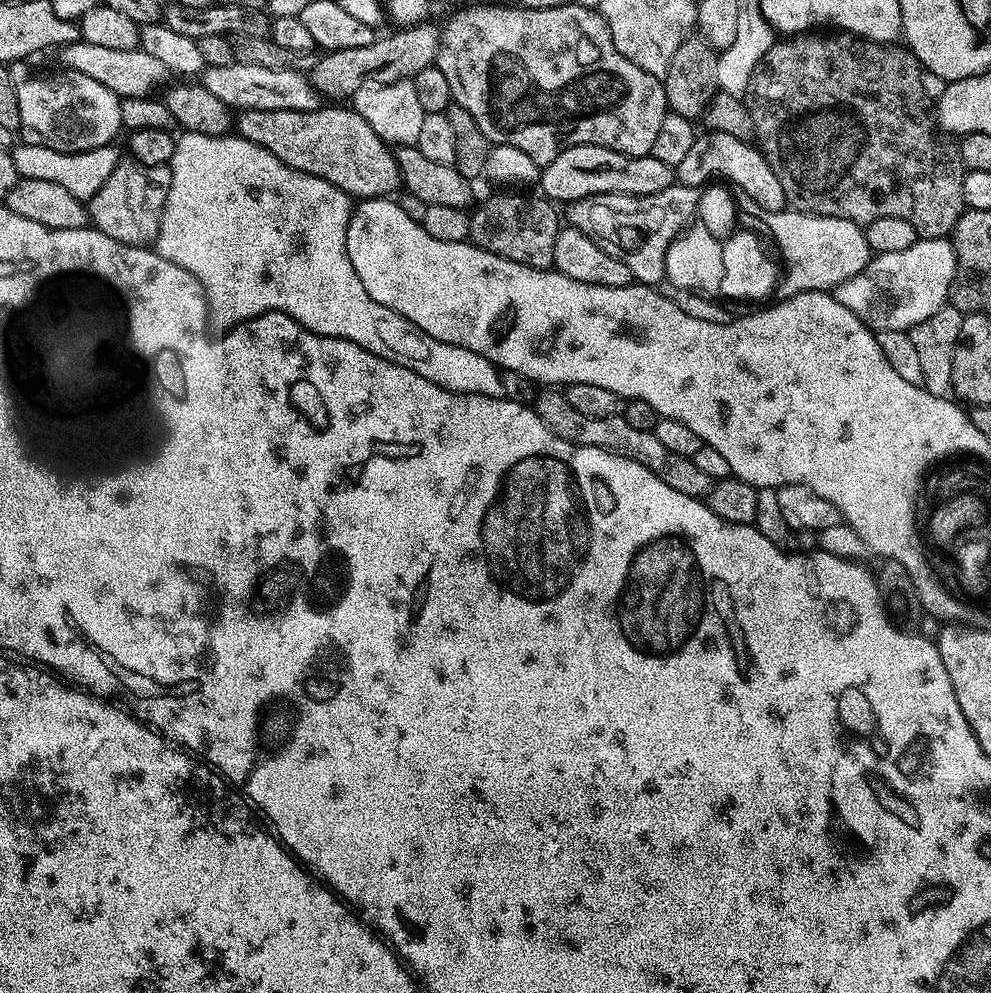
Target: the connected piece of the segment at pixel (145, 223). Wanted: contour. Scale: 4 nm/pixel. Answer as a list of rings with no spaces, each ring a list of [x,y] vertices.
[[[131,158],[121,159],[116,172],[102,186],[102,190],[87,201],[91,223],[99,232],[120,244],[155,245],[171,181],[172,169],[167,164],[146,166]]]

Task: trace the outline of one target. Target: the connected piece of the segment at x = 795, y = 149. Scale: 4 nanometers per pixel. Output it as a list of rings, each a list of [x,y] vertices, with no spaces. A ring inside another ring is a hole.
[[[797,34],[780,42],[773,43],[772,48],[758,62],[754,74],[748,83],[746,103],[748,113],[754,122],[752,131],[755,143],[764,153],[766,162],[770,162],[770,170],[775,183],[784,191],[791,207],[798,212],[808,212],[811,216],[833,216],[849,220],[858,225],[874,222],[874,218],[903,218],[914,226],[917,234],[924,238],[944,238],[955,228],[958,218],[966,210],[962,182],[965,166],[962,162],[960,145],[951,135],[945,134],[938,127],[934,115],[933,101],[928,101],[928,88],[924,85],[926,73],[920,67],[918,58],[904,46],[887,46],[875,44],[872,40],[864,40],[851,34]]]

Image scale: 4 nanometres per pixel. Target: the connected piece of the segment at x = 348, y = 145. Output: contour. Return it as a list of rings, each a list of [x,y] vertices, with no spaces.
[[[321,106],[314,110],[246,110],[235,117],[235,131],[260,144],[286,167],[309,172],[360,200],[384,198],[401,187],[395,157],[362,114],[350,106]]]

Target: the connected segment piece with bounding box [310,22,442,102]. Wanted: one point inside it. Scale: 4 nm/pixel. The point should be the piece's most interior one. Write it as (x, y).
(341, 74)

